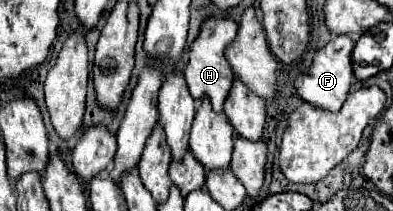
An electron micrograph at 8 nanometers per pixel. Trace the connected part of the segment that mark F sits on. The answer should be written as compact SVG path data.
M338 35L336 39L328 41L322 49L318 49L314 59L312 59L312 65L294 79L294 93L296 93L296 97L300 97L302 101L310 103L316 109L338 111L342 107L342 103L346 101L350 83L354 79L352 59L350 59L352 47L354 47L354 41L348 35Z

